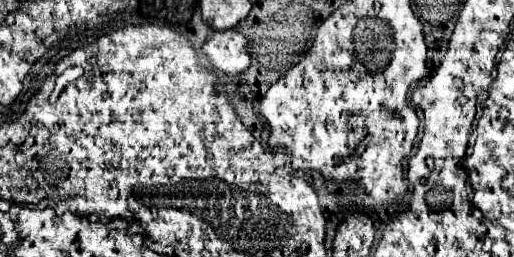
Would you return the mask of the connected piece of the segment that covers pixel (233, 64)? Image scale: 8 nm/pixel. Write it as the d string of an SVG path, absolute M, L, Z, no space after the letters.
M235 29L213 33L201 49L205 59L225 75L239 75L251 65L247 39Z

